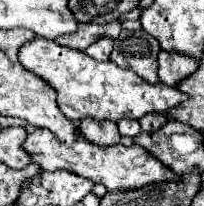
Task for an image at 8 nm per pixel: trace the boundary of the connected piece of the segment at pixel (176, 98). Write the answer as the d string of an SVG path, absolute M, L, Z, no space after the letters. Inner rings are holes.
M34 38L20 50L20 62L26 70L42 76L58 92L60 110L72 120L80 122L82 118L92 120L112 120L122 118L142 118L144 114L162 114L166 116L172 108L188 100L188 94L182 94L178 88L170 88L162 82L150 84L132 70L122 70L114 62L96 62L86 52L64 48L46 38Z

